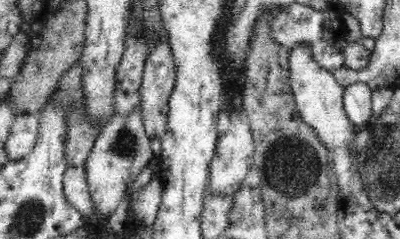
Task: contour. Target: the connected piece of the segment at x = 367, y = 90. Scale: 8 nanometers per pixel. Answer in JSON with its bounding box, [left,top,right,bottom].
[343,83,374,125]

